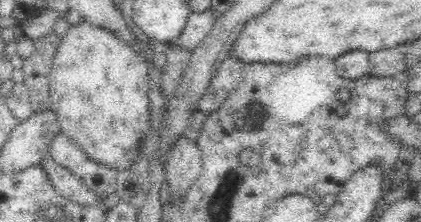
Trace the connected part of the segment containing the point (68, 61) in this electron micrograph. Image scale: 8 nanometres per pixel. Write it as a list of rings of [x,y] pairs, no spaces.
[[[81,19],[61,36],[61,43],[52,61],[49,75],[50,102],[61,133],[79,144],[89,158],[121,171],[140,156],[140,145],[149,129],[149,76],[145,58],[134,47],[124,43],[119,35],[105,27],[95,27]]]

